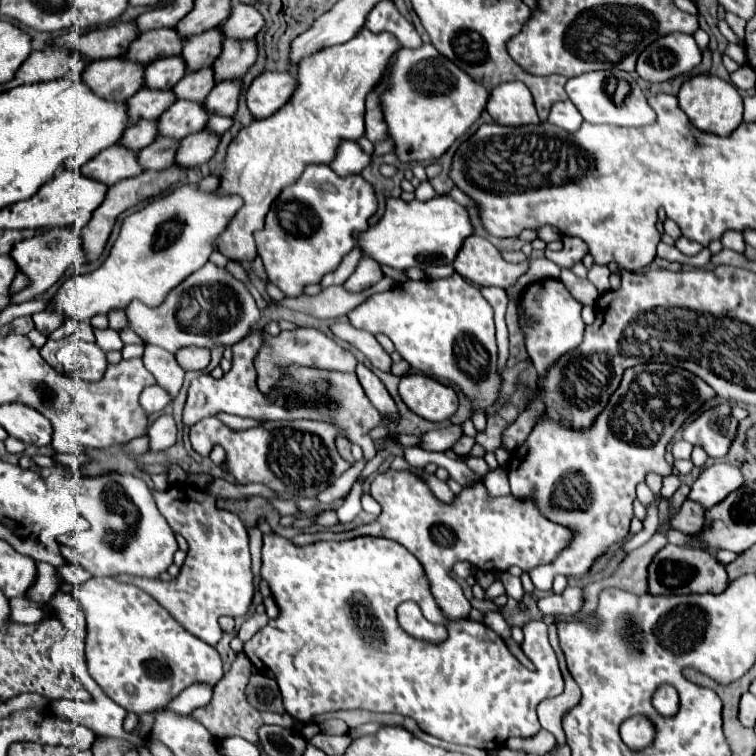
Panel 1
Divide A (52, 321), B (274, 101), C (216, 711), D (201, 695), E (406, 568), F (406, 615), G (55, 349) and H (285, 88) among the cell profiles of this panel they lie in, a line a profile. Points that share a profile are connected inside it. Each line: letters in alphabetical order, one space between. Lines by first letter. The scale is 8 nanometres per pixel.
A
B H
C
D
E
F
G

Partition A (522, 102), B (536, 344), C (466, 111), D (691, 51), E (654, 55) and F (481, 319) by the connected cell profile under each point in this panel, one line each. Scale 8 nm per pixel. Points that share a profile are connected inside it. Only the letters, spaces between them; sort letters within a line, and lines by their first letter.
A
B
C
D E
F

